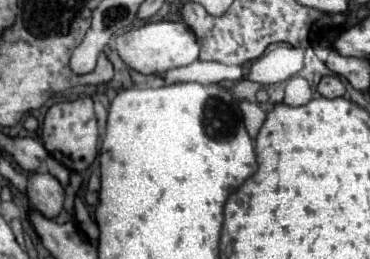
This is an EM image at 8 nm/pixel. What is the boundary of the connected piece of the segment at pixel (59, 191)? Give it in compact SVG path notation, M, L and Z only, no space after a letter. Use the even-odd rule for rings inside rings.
M34 172L28 178L28 200L34 210L46 218L56 218L64 204L64 188L48 172Z

